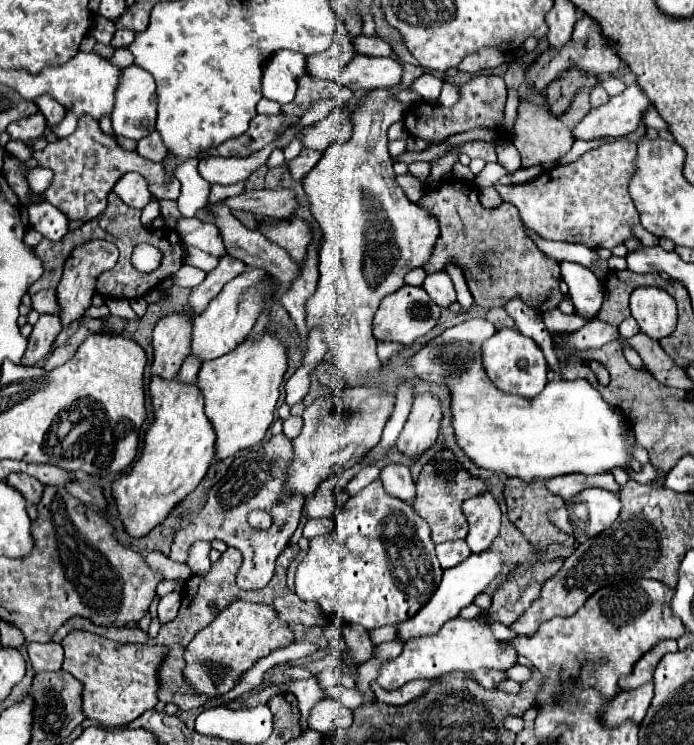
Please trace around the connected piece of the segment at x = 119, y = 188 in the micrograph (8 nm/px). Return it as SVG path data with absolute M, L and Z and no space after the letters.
M126 173L122 179L116 183L114 193L130 207L134 209L144 209L148 201L152 199L152 193L148 189L148 181L140 173Z

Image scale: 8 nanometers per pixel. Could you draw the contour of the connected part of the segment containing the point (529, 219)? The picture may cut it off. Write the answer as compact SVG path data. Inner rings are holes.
M618 139L584 153L578 161L546 169L528 183L494 183L500 197L520 211L522 223L536 235L550 241L592 245L592 249L614 249L632 239L632 227L640 225L640 213L628 193L628 183L636 171L636 143Z

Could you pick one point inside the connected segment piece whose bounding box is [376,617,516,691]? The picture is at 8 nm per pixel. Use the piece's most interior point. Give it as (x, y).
(461, 645)

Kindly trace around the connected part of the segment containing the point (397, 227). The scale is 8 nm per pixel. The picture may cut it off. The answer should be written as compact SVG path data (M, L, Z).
M370 89L350 113L350 139L342 143L332 143L324 151L312 173L302 179L304 191L310 201L310 211L322 231L322 247L318 253L320 281L314 297L306 305L306 313L308 321L312 321L312 327L324 329L326 343L332 343L334 375L344 377L348 383L360 383L360 379L364 379L366 375L374 375L380 371L376 339L372 337L372 313L378 309L382 297L394 293L404 285L404 275L410 269L422 267L424 261L428 261L440 233L436 217L420 209L416 203L408 201L408 197L396 183L396 173L392 171L392 157L386 149L386 133L392 123L404 119L406 109L408 105L394 99L392 89Z

